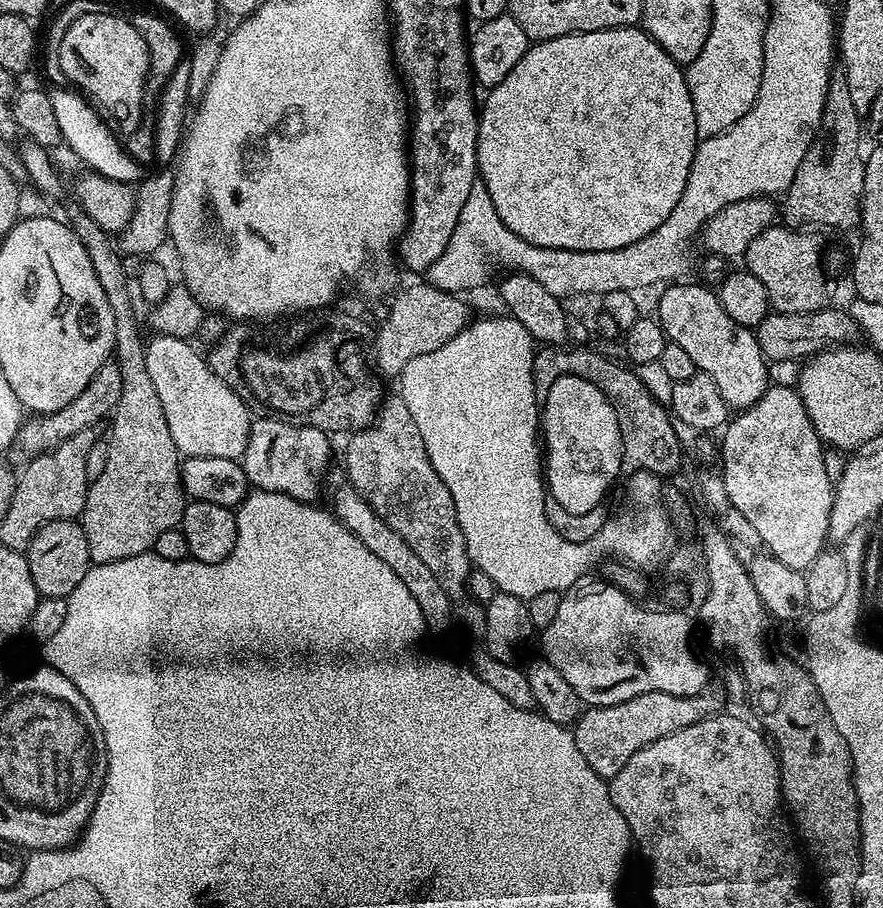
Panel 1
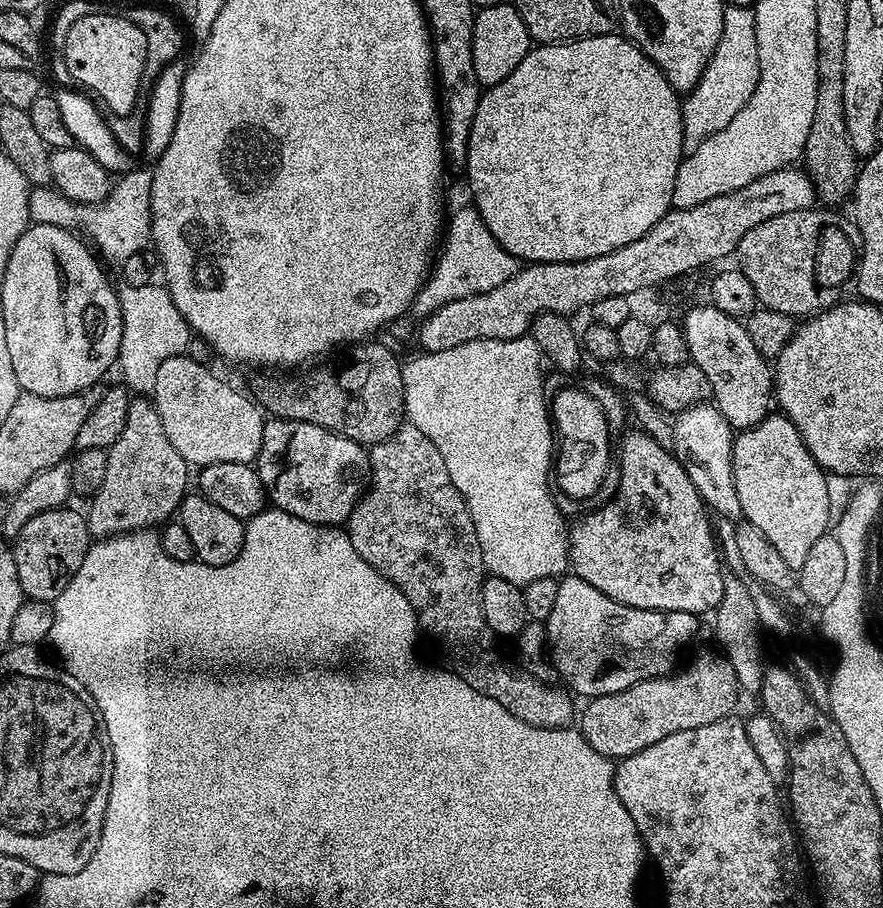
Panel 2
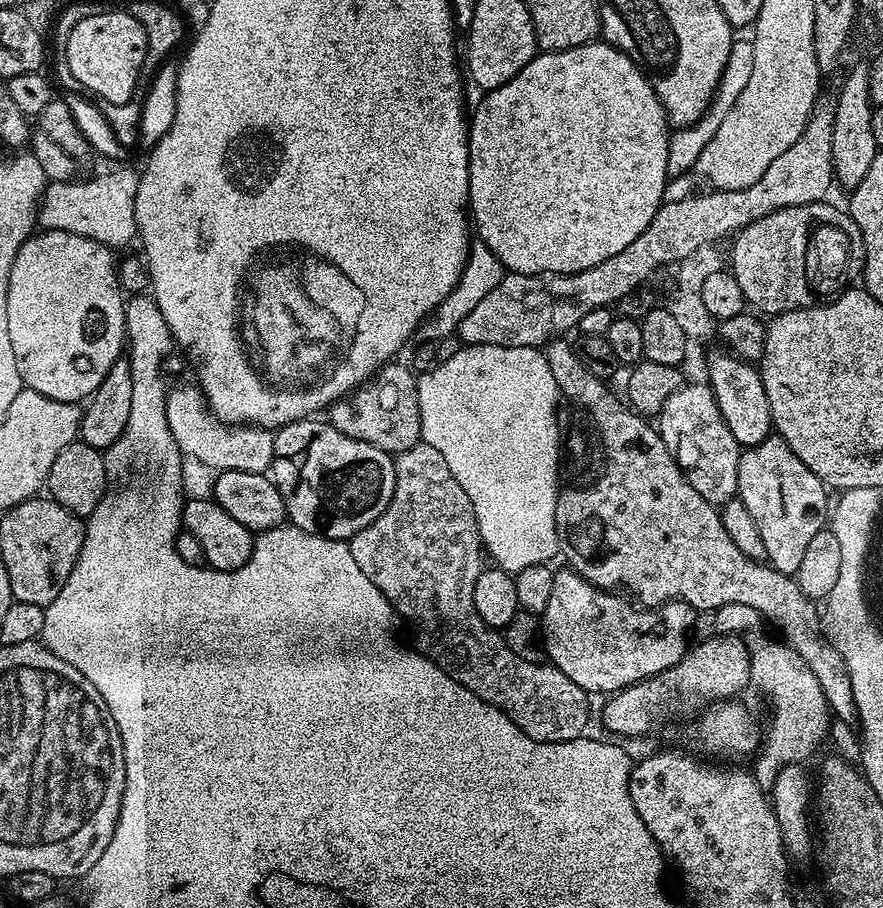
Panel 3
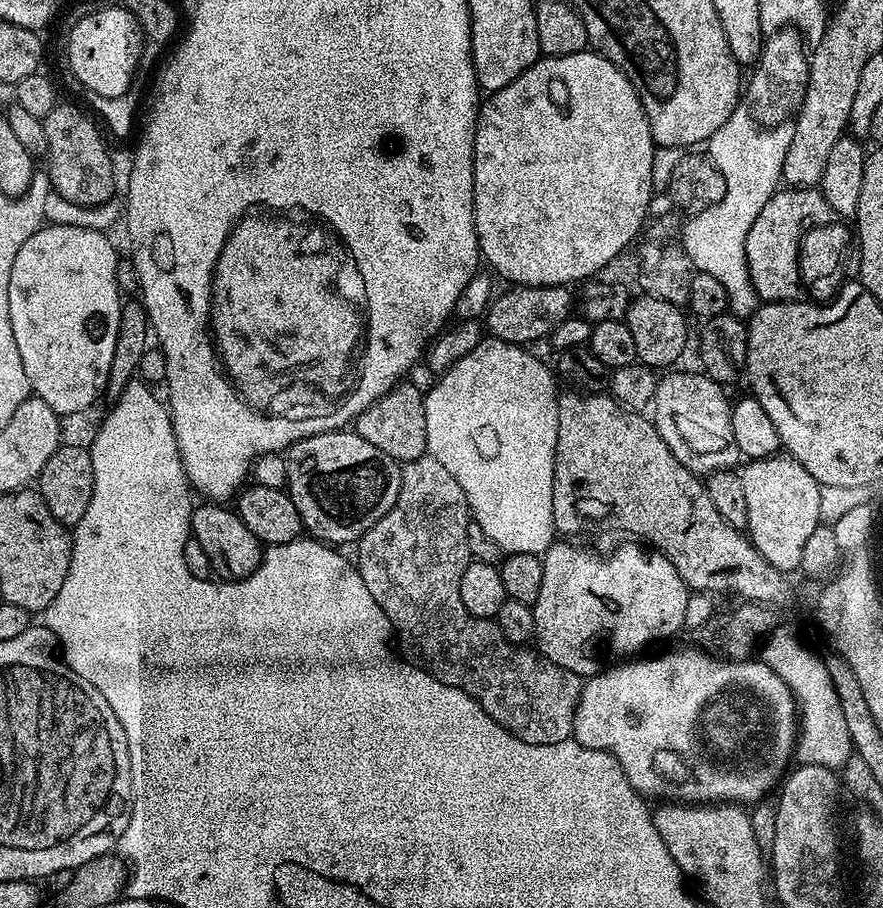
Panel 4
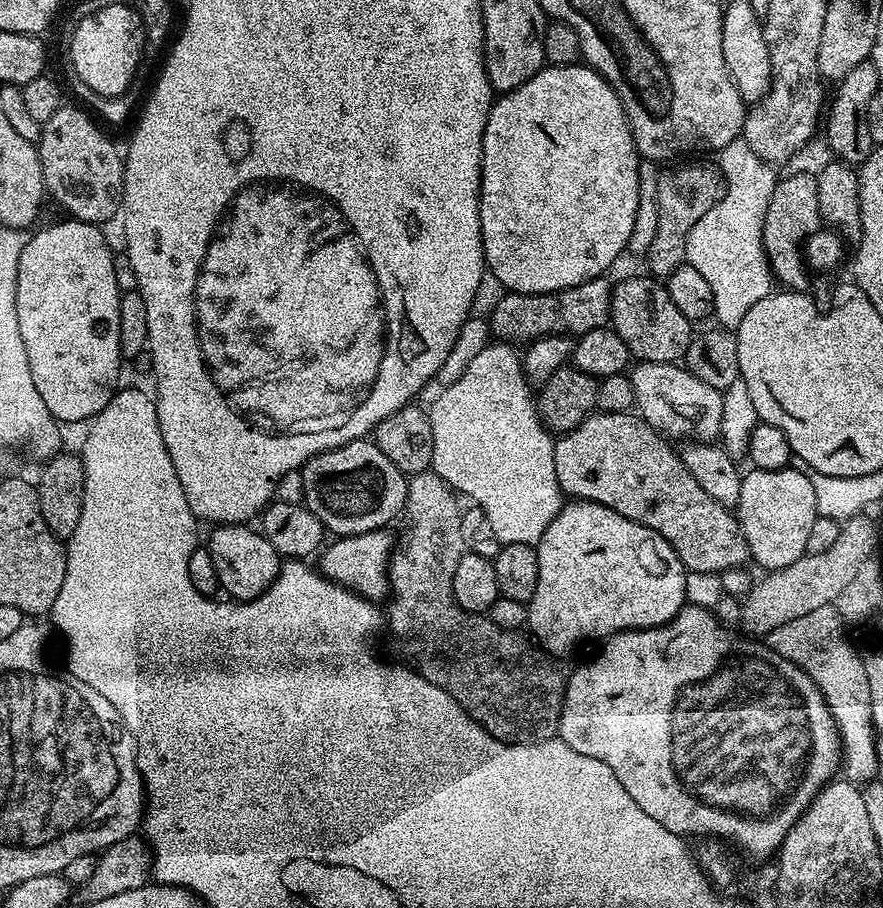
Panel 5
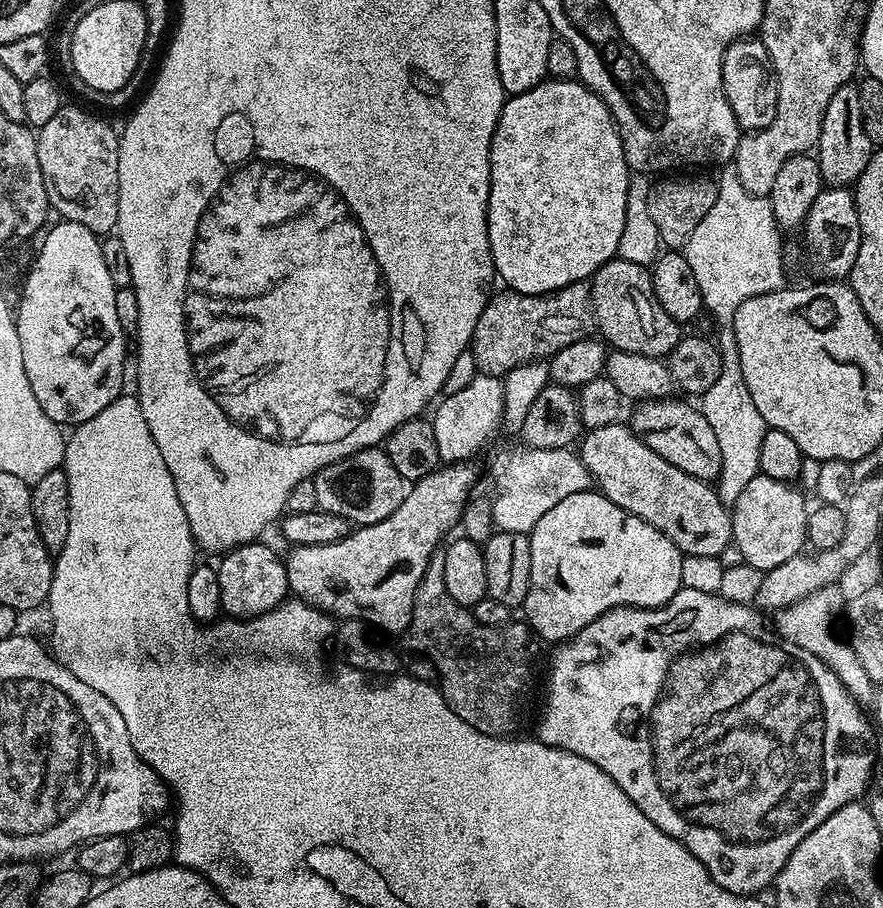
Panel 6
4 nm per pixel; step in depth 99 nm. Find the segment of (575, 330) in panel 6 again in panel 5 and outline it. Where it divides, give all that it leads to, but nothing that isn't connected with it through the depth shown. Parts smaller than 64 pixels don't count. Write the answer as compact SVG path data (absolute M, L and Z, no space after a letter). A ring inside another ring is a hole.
M607 275L595 276L593 280L582 282L573 288L564 288L561 292L544 292L541 296L526 296L523 294L504 294L496 304L496 309L490 315L491 335L504 342L531 342L540 336L550 334L579 337L585 332L595 328L603 328L609 323L612 314L612 289L613 281L608 281Z

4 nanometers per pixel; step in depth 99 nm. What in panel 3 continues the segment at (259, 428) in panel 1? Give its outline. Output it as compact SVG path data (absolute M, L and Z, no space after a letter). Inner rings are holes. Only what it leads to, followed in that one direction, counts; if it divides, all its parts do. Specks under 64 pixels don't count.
M309 418L306 420L295 420L275 429L274 458L272 459L270 469L270 479L273 486L278 490L278 494L282 494L282 502L286 506L286 517L295 528L301 528L310 534L318 534L331 540L347 542L351 540L354 534L358 534L358 530L366 530L366 526L370 526L370 522L374 522L374 518L378 518L378 514L382 514L382 510L386 510L386 506L390 506L390 498L394 498L395 465L395 459L389 453L378 450L378 446L370 446L370 442L362 442L358 438L350 438L346 434L342 434L327 419Z

